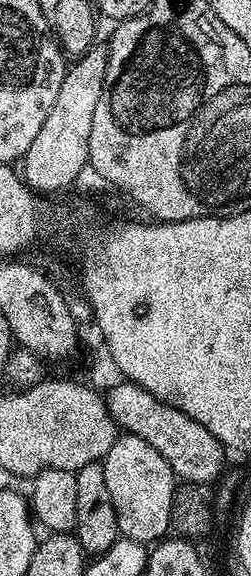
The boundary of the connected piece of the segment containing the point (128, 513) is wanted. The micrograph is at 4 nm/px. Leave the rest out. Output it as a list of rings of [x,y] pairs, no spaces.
[[[130,435],[116,436],[102,463],[105,484],[113,499],[113,511],[117,511],[120,534],[144,543],[155,543],[166,538],[171,528],[171,504],[177,488],[177,478],[171,472],[169,463],[165,463],[165,459],[161,459],[161,455],[157,455],[145,439]]]

